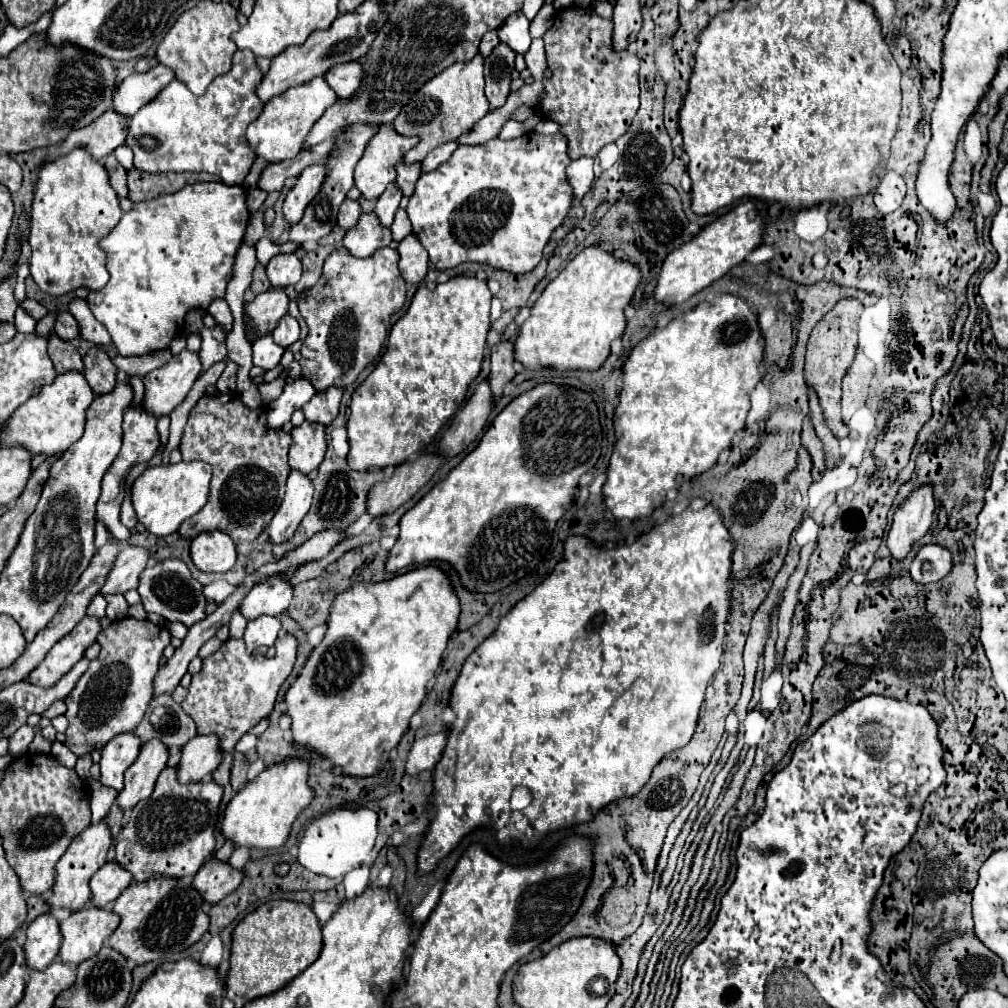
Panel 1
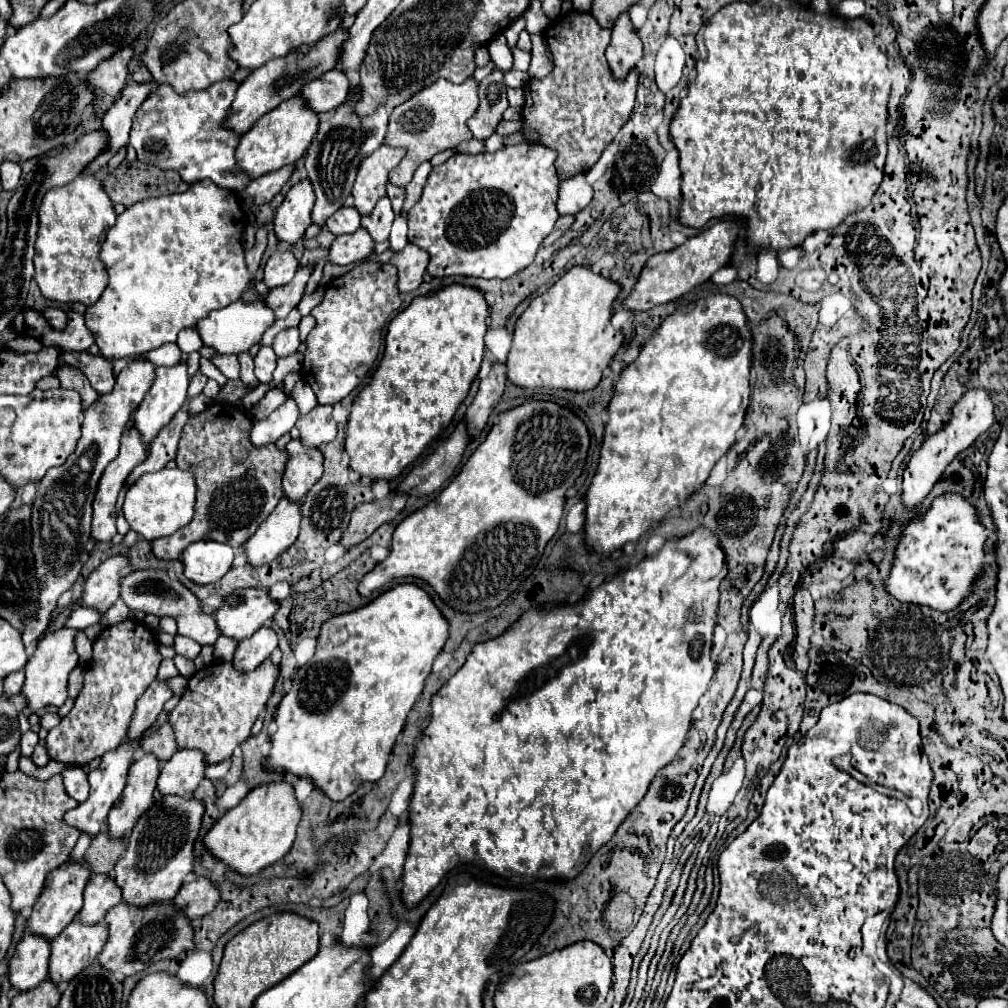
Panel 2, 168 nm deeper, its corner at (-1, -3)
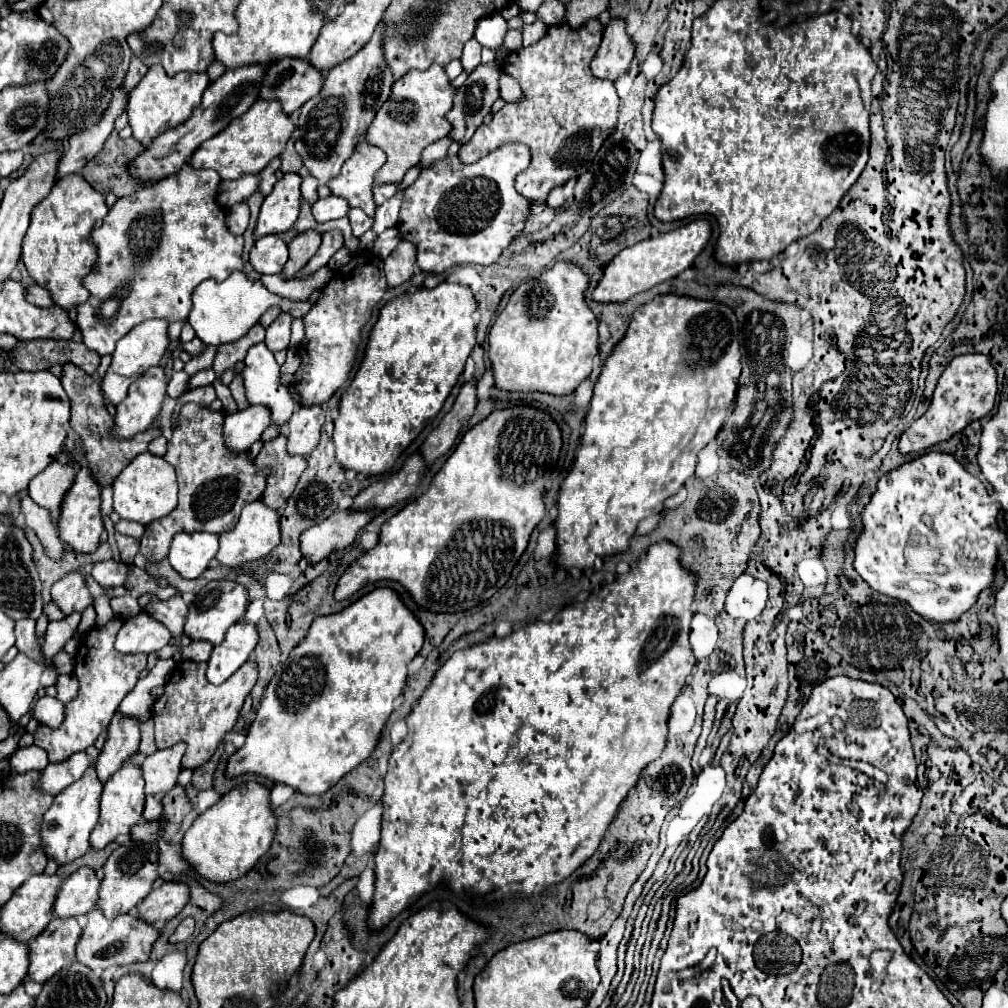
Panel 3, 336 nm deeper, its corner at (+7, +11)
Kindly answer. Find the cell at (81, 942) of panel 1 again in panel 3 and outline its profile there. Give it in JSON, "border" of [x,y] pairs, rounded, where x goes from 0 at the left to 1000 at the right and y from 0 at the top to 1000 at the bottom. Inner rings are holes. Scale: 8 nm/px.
{"border":[[[51,912],[47,922],[29,934],[29,969],[37,975],[45,975],[63,959],[74,953],[74,939],[80,932],[80,920],[76,912]]]}

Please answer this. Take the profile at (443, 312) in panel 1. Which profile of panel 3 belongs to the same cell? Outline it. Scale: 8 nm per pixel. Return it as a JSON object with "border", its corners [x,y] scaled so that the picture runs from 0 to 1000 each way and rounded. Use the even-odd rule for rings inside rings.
{"border":[[[445,279],[436,281],[432,287],[416,285],[410,291],[402,289],[378,307],[376,316],[368,328],[358,364],[352,370],[348,382],[338,392],[336,414],[332,416],[332,451],[342,465],[352,465],[360,471],[378,471],[386,467],[398,447],[412,436],[420,420],[438,408],[445,388],[461,366],[463,354],[471,344],[471,307],[473,299],[467,287]]]}

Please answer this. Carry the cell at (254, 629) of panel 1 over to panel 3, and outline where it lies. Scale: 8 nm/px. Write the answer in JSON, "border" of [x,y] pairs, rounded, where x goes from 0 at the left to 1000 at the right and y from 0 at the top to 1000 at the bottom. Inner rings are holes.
{"border":[[[243,614],[235,616],[219,636],[219,640],[213,640],[207,656],[205,656],[205,674],[211,680],[219,680],[225,676],[251,648],[253,640],[257,636],[255,620],[247,618]]]}

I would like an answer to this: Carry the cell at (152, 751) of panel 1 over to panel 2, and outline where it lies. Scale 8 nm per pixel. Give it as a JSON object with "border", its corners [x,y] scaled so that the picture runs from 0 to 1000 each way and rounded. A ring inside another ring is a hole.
{"border":[[[140,749],[126,769],[126,779],[120,795],[112,799],[106,813],[106,826],[110,832],[122,832],[130,826],[136,813],[154,797],[152,787],[158,771],[158,755],[152,749]]]}

